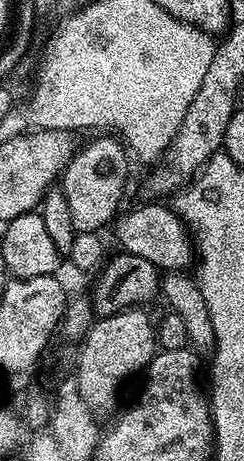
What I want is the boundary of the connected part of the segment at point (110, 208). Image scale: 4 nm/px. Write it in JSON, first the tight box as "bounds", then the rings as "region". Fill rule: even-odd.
{"bounds":[59,134,130,233],"region":[[[109,134],[98,136],[101,137],[91,141],[86,148],[78,147],[74,151],[72,160],[59,180],[60,191],[64,192],[67,198],[67,206],[71,206],[71,222],[78,232],[100,233],[104,224],[112,225],[118,215],[117,207],[125,196],[130,153],[123,147],[120,139]]]}

